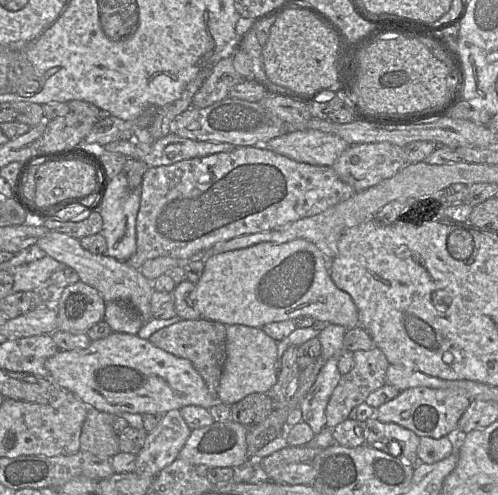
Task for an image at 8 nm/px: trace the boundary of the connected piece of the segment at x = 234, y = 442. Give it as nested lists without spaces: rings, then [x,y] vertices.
[[[233,421],[194,429],[179,457],[198,466],[239,468],[247,462],[247,427]]]

